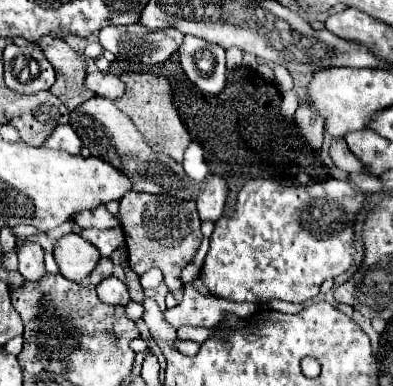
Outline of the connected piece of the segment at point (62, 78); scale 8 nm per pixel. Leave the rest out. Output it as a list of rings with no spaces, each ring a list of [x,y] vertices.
[[[49,35],[39,39],[39,47],[57,73],[57,81],[49,91],[59,97],[69,111],[75,111],[75,107],[79,107],[83,101],[95,97],[95,93],[87,91],[83,85],[87,75],[87,61],[81,53],[71,49],[63,39]]]

